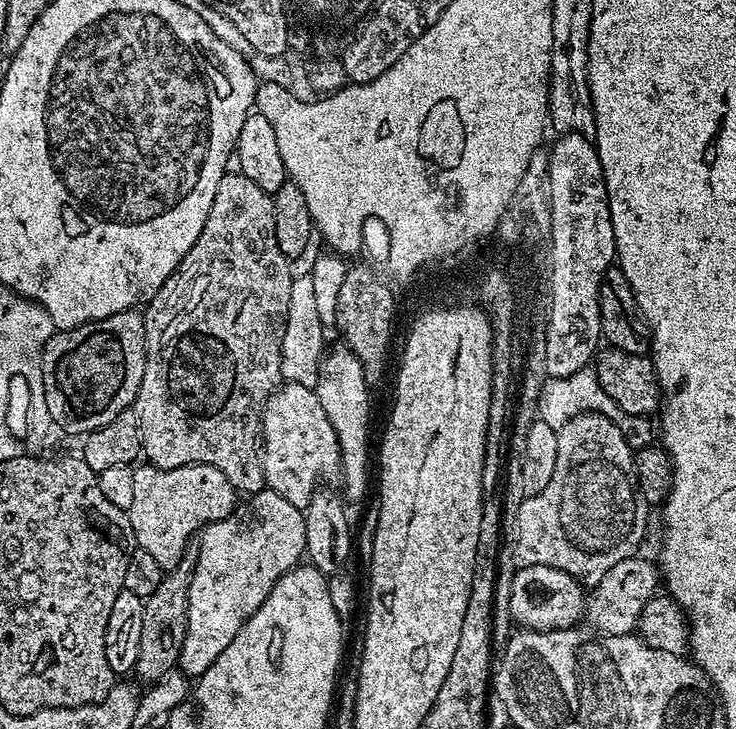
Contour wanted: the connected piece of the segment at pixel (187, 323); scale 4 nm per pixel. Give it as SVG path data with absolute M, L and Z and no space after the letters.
M232 170L218 181L218 190L214 194L214 202L210 206L210 214L206 214L206 222L202 226L202 234L198 234L198 242L190 246L190 250L182 258L182 262L166 278L166 282L154 293L147 305L148 312L144 318L144 345L148 351L146 366L142 374L142 382L138 386L138 394L134 411L140 423L140 446L142 456L155 468L177 468L187 464L205 464L214 466L226 474L232 487L240 494L255 494L265 491L264 461L262 459L262 429L260 418L265 400L281 383L280 363L282 362L282 338L286 330L286 318L290 310L290 286L294 279L290 260L278 248L274 232L274 200L269 193L259 186L254 186L250 178L241 176L239 171Z

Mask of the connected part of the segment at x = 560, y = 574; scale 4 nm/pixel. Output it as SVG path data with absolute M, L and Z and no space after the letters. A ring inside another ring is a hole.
M525 564L517 569L508 588L508 612L521 629L549 632L552 628L571 628L583 617L585 585L566 570L554 570L554 566L545 564Z

